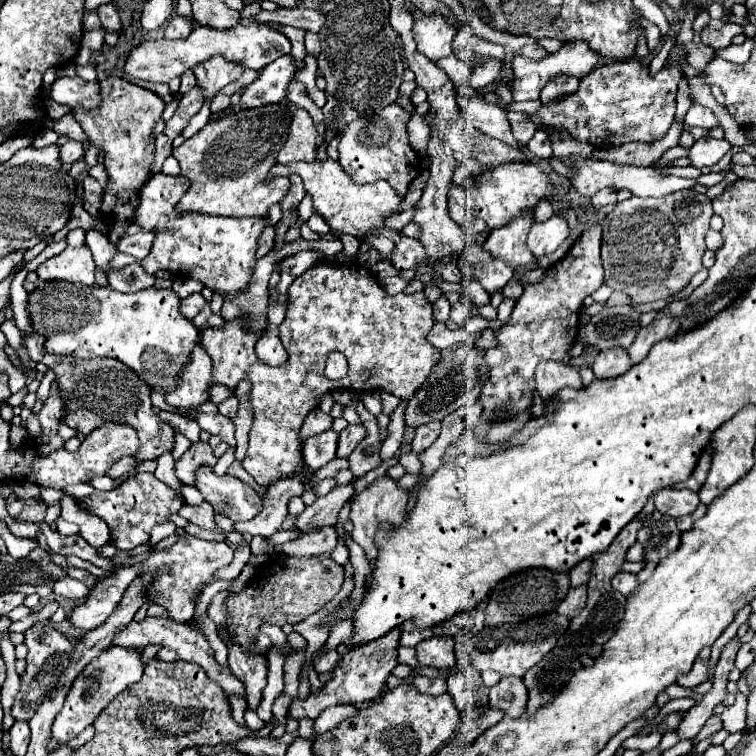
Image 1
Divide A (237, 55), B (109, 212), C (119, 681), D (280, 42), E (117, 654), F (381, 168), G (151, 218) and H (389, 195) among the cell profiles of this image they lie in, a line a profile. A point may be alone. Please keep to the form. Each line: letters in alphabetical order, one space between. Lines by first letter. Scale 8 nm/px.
A D
B
C E
F
G
H

